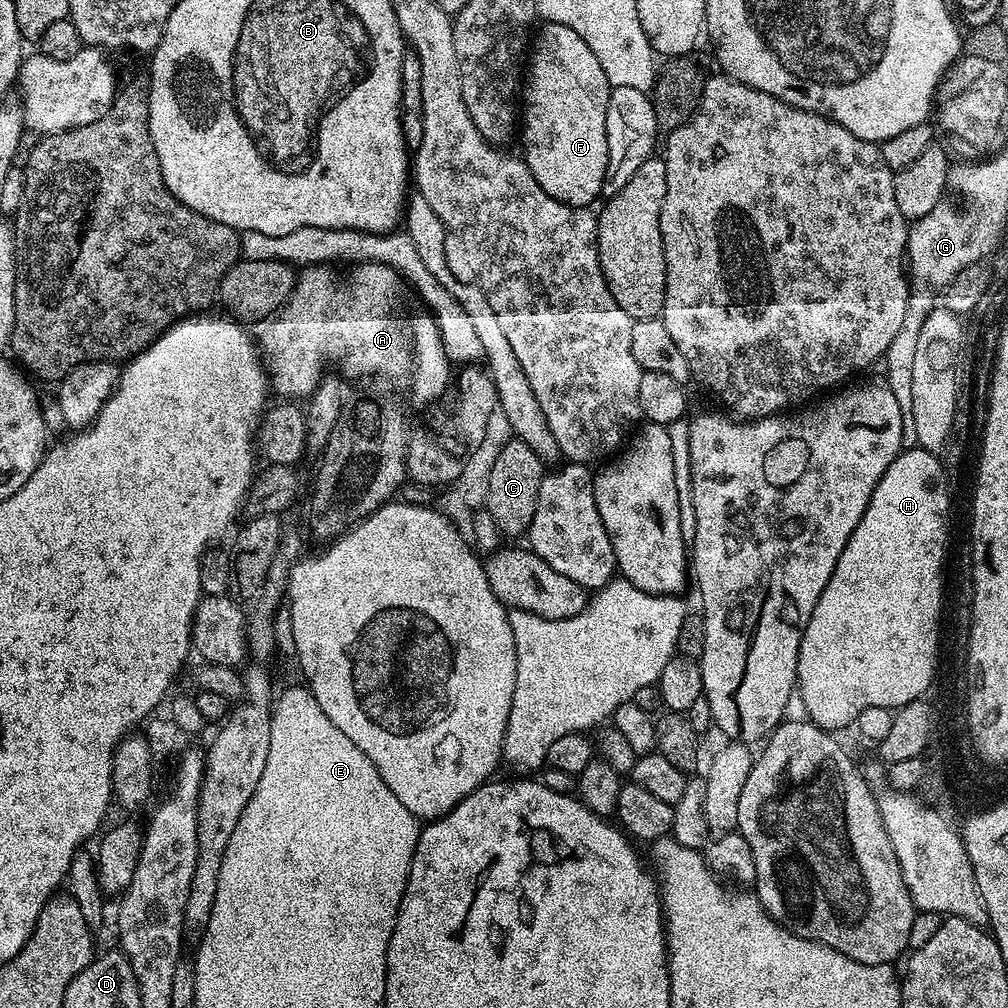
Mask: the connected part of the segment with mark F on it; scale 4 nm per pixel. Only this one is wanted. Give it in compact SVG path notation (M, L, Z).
M545 23L543 27L540 33L535 33L526 60L528 85L522 88L522 159L534 174L538 186L542 186L550 198L569 204L571 208L588 208L595 202L596 195L599 197L604 191L604 175L608 165L606 110L610 85L606 70L602 70L598 58L594 58L594 50L590 50L590 46L586 46L586 42L582 42L570 26Z

